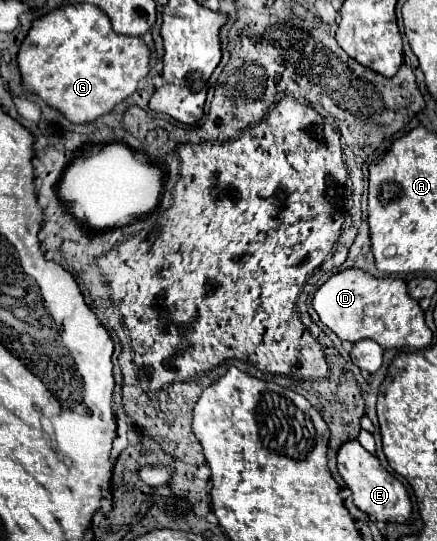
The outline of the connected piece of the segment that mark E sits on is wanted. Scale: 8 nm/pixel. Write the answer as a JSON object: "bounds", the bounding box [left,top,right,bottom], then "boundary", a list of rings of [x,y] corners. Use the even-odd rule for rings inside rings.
{"bounds":[337,441,411,523],"boundary":[[[347,441],[337,455],[337,469],[347,483],[347,487],[353,491],[353,503],[357,509],[373,517],[375,521],[383,523],[409,523],[411,521],[411,499],[407,495],[407,489],[403,483],[393,477],[389,471],[385,471],[379,463],[379,459],[371,453],[367,453],[359,441]]]}

